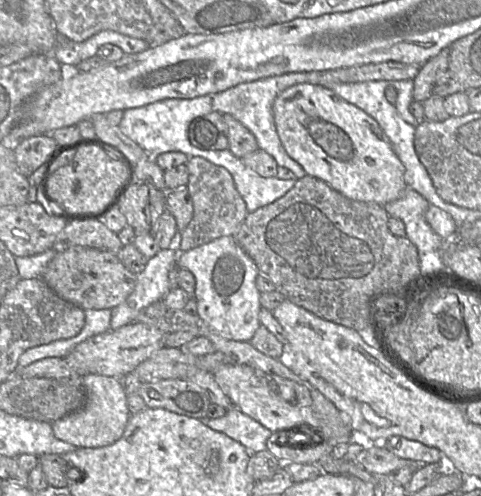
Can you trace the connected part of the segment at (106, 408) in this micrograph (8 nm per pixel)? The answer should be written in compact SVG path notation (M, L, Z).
M88 374L82 377L86 391L85 405L52 424L54 436L76 447L102 447L117 441L123 434L130 418L127 395L119 378L100 374Z

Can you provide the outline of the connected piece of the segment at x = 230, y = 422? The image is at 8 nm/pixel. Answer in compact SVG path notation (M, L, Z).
M235 407L228 409L223 417L200 420L209 428L242 444L251 454L267 450L266 443L272 431Z

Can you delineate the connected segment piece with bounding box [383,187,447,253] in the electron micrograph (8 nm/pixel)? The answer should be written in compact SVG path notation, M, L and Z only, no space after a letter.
M406 187L399 198L383 206L390 217L403 221L406 237L417 247L418 253L441 251L447 242L426 221L429 205L422 195Z

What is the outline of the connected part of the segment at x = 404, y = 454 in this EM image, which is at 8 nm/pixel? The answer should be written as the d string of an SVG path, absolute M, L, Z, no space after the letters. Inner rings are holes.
M391 436L382 440L383 446L399 458L421 462L424 465L437 463L442 458L442 452L426 446L421 442L401 436Z

